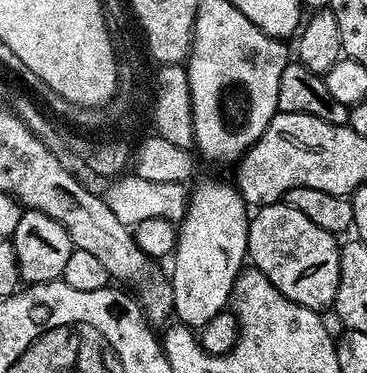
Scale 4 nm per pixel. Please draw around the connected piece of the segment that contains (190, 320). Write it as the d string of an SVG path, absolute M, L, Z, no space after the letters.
M203 180L195 189L190 189L187 213L177 224L179 240L173 253L175 265L169 268L174 315L178 323L198 330L204 328L215 314L228 307L235 280L248 259L248 219L249 206L234 183Z

